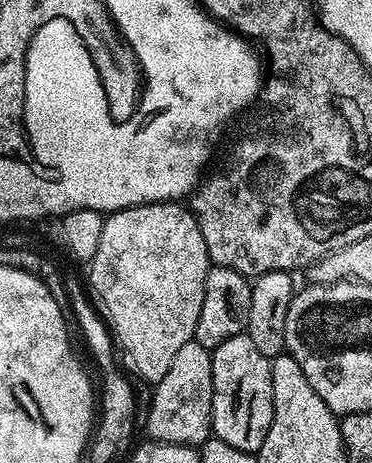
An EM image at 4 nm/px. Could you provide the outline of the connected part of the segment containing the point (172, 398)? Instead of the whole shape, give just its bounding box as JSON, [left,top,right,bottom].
[147,341,213,447]

